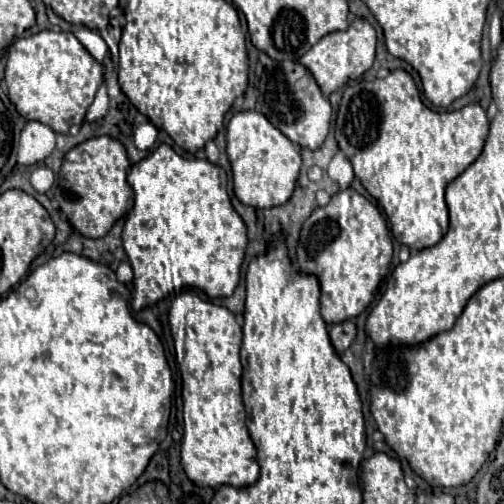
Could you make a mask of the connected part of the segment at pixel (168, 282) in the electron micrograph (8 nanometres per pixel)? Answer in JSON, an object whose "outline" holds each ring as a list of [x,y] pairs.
{"outline":[[[163,143],[131,167],[127,181],[135,191],[135,207],[123,227],[123,247],[135,273],[133,309],[139,311],[149,307],[187,287],[201,289],[209,297],[229,297],[239,283],[247,247],[247,229],[231,205],[227,193],[227,173],[207,159],[183,159]]]}

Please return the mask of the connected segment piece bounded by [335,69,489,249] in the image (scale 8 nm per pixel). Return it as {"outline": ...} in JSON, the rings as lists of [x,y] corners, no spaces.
{"outline":[[[397,69],[387,77],[375,81],[355,81],[349,83],[335,123],[335,139],[343,153],[349,157],[355,175],[361,179],[365,189],[379,201],[385,215],[391,221],[391,231],[399,243],[409,247],[431,247],[449,229],[447,205],[443,199],[445,187],[461,175],[481,153],[485,137],[489,133],[489,119],[479,103],[465,105],[457,111],[437,113],[429,109],[421,97],[411,73]]]}

